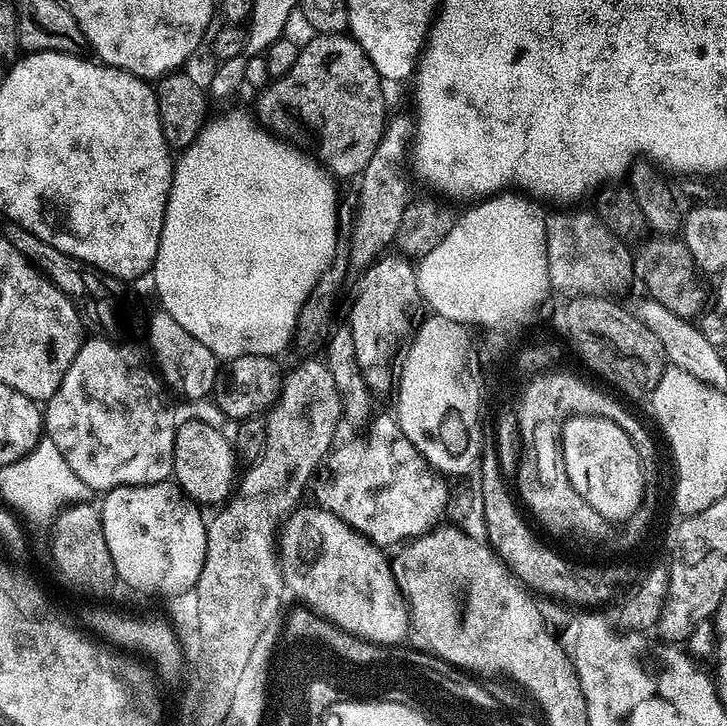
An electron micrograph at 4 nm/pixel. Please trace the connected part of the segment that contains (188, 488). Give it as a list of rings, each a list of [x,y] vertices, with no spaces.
[[[193,418],[181,419],[176,425],[172,476],[184,495],[196,501],[197,505],[223,505],[233,491],[234,481],[238,476],[238,461],[233,441],[229,437],[227,440],[224,434],[223,431]]]

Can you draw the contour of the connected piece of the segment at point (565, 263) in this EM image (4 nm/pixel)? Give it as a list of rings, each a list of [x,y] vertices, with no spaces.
[[[556,210],[551,217],[545,219],[546,230],[546,258],[548,259],[548,277],[552,283],[553,293],[561,292],[564,298],[577,296],[602,296],[605,298],[619,297],[619,292],[624,292],[634,280],[634,256],[628,253],[629,245],[619,240],[614,233],[602,223],[599,215],[588,212],[568,212],[572,210]]]

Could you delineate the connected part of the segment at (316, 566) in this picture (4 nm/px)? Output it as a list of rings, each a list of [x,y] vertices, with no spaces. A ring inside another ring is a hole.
[[[318,504],[298,506],[287,516],[282,534],[278,536],[278,563],[287,591],[298,596],[305,607],[363,641],[382,646],[405,641],[402,639],[410,628],[410,613],[385,549]]]

